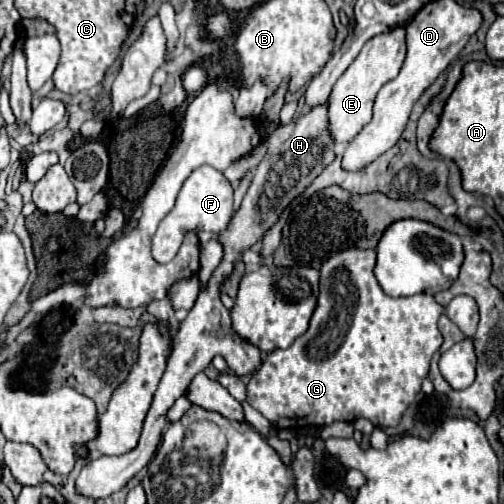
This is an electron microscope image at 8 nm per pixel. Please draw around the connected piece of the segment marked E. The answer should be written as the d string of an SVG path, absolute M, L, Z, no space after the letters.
M402 26L374 36L362 46L358 58L348 66L348 70L334 84L334 90L328 100L330 126L336 142L352 140L370 122L372 106L378 90L382 88L382 84L398 76L404 58L406 58L406 30Z

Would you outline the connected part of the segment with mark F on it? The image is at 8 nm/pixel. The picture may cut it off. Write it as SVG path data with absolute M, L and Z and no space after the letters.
M200 166L196 168L184 182L176 206L174 210L162 220L162 224L158 226L158 232L154 236L152 242L152 254L158 262L170 262L178 250L180 244L184 240L186 232L218 232L224 230L226 224L230 222L232 216L232 204L234 204L234 196L232 196L232 186L230 182L224 178L222 172L214 170L212 166Z

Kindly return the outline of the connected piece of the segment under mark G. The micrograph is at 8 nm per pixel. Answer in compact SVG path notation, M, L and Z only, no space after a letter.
M342 250L320 268L320 298L310 328L288 348L268 352L248 382L248 402L276 428L324 426L334 420L368 418L376 428L396 428L404 410L428 376L430 358L442 346L438 318L442 306L432 294L392 298L382 292L372 274L374 250Z

